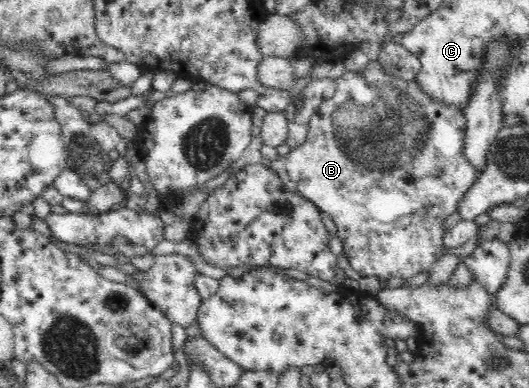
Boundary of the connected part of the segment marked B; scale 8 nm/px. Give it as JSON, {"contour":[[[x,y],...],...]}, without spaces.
{"contour":[[[378,59],[370,60],[360,73],[347,70],[335,80],[334,96],[324,101],[315,110],[311,117],[310,128],[305,141],[299,147],[292,148],[287,156],[279,156],[275,161],[272,161],[270,168],[279,175],[283,185],[289,191],[301,194],[313,203],[321,213],[325,212],[331,216],[343,243],[344,256],[352,269],[361,277],[377,277],[382,283],[385,283],[391,278],[406,280],[414,275],[425,273],[425,271],[431,269],[431,264],[443,254],[443,237],[445,235],[443,225],[447,221],[447,217],[458,211],[461,199],[465,197],[465,193],[475,183],[479,174],[471,165],[466,163],[465,156],[462,155],[465,116],[463,112],[457,111],[454,107],[431,101],[430,97],[427,97],[426,93],[422,93],[418,88],[414,79],[413,81],[403,81],[385,73]]]}

